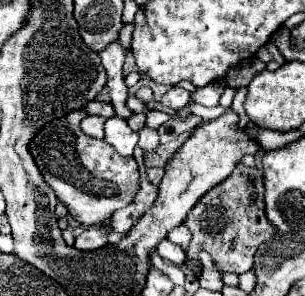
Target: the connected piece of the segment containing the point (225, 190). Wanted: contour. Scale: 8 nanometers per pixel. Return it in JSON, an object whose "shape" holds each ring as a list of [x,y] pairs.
{"shape":[[[238,163],[236,171],[224,183],[220,183],[220,187],[208,191],[208,195],[204,195],[200,203],[196,203],[196,207],[188,213],[184,225],[192,233],[192,241],[186,253],[198,263],[198,267],[202,267],[198,261],[200,251],[208,251],[220,271],[244,273],[252,269],[256,249],[276,235],[276,227],[266,217],[264,179],[260,171],[256,167]]]}

